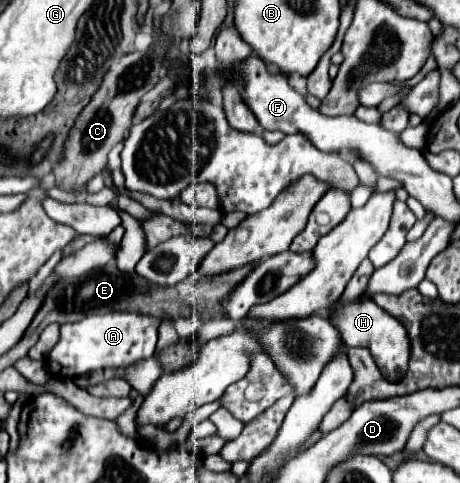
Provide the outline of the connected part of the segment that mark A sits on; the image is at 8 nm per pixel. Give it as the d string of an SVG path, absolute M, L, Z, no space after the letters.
M108 313L62 325L60 341L48 355L48 369L54 377L74 379L74 375L136 365L154 355L158 327L160 321L152 321L152 317L140 317L140 313Z

